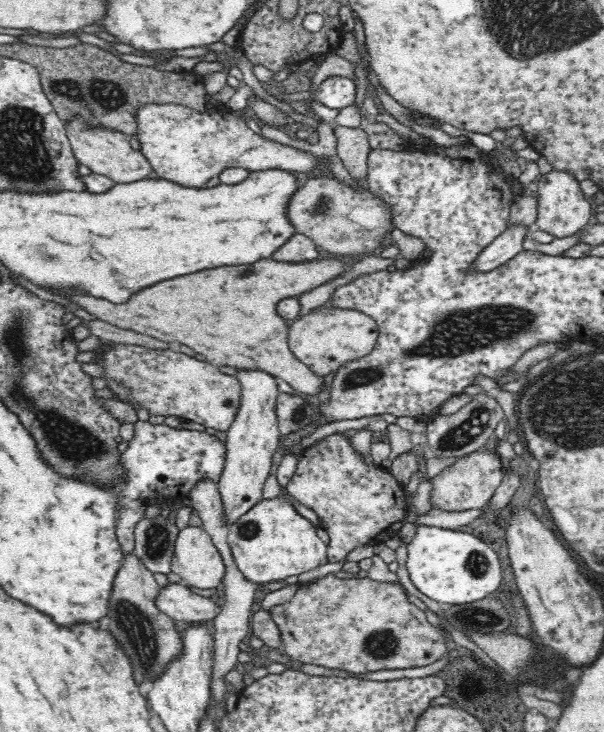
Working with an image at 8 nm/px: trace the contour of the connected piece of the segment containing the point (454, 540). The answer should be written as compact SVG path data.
M436 526L418 528L418 534L407 546L406 568L414 586L441 605L461 605L485 599L498 590L502 579L500 561L488 544L469 533Z

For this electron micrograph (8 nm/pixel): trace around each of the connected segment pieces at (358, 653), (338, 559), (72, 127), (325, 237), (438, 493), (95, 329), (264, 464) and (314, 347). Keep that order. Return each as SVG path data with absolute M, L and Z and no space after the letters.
M328 574L300 587L296 596L270 610L282 633L286 654L303 664L341 669L353 676L382 669L422 668L446 654L447 639L428 620L425 612L408 601L402 584L378 583L366 578L338 578Z
M342 433L330 435L319 440L310 447L297 454L298 469L294 477L290 479L286 488L293 498L304 504L317 514L319 527L324 528L329 534L330 542L327 546L326 558L330 564L342 564L346 562L348 554L360 546L382 542L397 534L401 522L408 516L408 493L403 484L391 473L373 465L364 465L364 462L350 447L350 439Z
M76 114L70 124L64 124L66 137L68 137L73 155L78 165L86 166L94 174L109 178L114 184L136 182L137 180L150 179L154 174L154 167L142 151L134 150L130 144L131 138L122 132L112 132L108 128L90 128L81 114Z
M318 177L312 178L299 186L286 202L285 215L287 222L291 224L297 233L312 239L320 248L337 255L362 255L376 250L384 244L385 235L394 230L391 222L391 214L387 211L387 206L369 192L365 183L362 186L352 188L344 184L338 178Z
M494 438L477 452L459 458L454 464L446 467L432 480L430 503L432 507L448 512L480 509L488 506L496 489L504 478L505 463L498 455L499 444Z
M100 319L82 320L81 324L88 325L91 334L104 343L132 344L134 346L151 348L152 350L170 350L172 348L170 342L164 342L134 330L123 329Z
M240 370L236 375L242 387L238 414L226 431L226 458L222 474L217 480L222 500L223 524L228 529L238 518L250 513L262 503L264 482L270 476L274 453L279 448L282 435L279 431L276 406L279 390L275 378L265 372Z
M326 307L294 319L290 325L290 349L318 376L335 376L341 364L371 353L377 336L374 320L362 312Z

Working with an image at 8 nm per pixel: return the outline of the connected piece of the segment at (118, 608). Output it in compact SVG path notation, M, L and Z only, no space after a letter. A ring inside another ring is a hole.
M134 554L125 556L124 566L114 580L114 590L109 601L108 631L130 661L134 680L156 682L168 670L168 664L184 654L184 641L176 630L176 622L156 607L156 600L162 592L160 587Z

